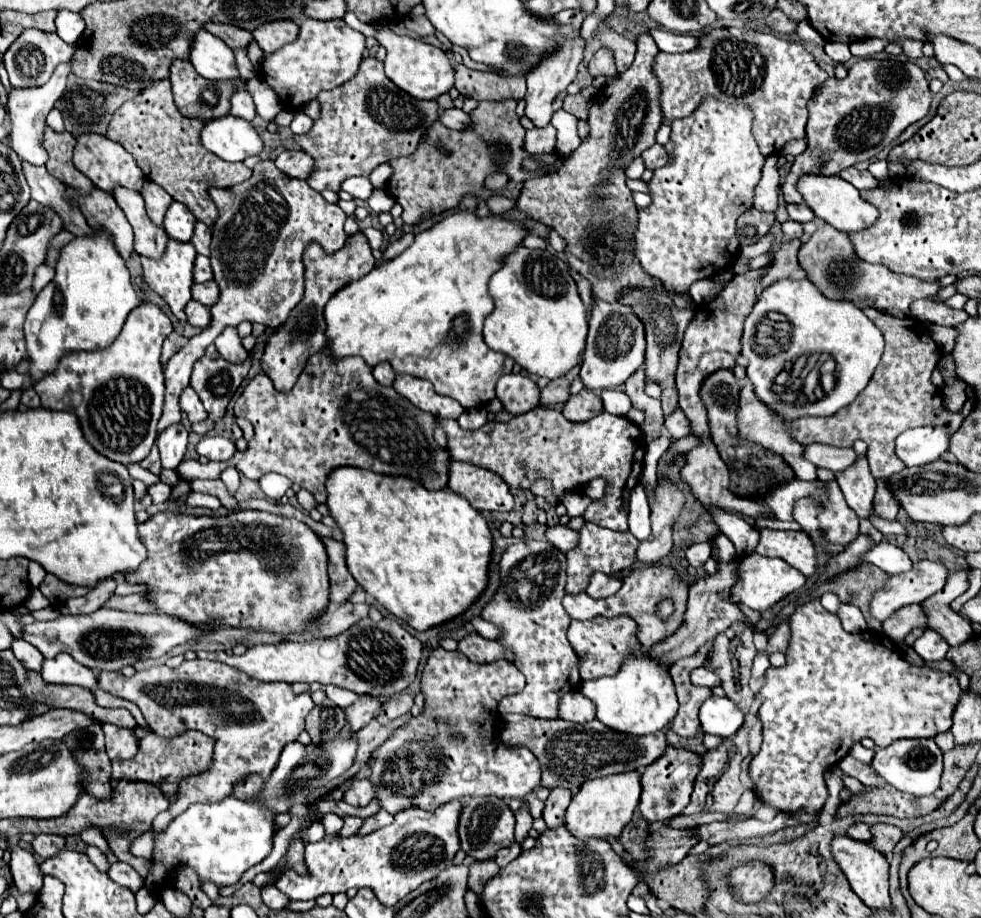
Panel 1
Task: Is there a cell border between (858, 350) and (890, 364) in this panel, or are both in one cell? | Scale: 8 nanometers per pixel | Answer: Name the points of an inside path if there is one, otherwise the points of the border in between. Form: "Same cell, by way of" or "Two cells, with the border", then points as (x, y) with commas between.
Two cells, with the border (849, 406), (869, 384), (884, 351), (883, 334), (873, 321), (865, 315), (863, 305)

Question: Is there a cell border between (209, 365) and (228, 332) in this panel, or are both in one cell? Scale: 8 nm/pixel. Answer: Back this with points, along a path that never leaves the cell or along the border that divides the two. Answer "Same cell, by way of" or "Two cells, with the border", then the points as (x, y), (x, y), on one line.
Two cells, with the border (214, 344), (217, 346), (219, 353), (226, 359), (226, 362), (238, 363), (241, 361), (245, 361), (245, 359), (247, 359), (248, 357), (248, 352)

